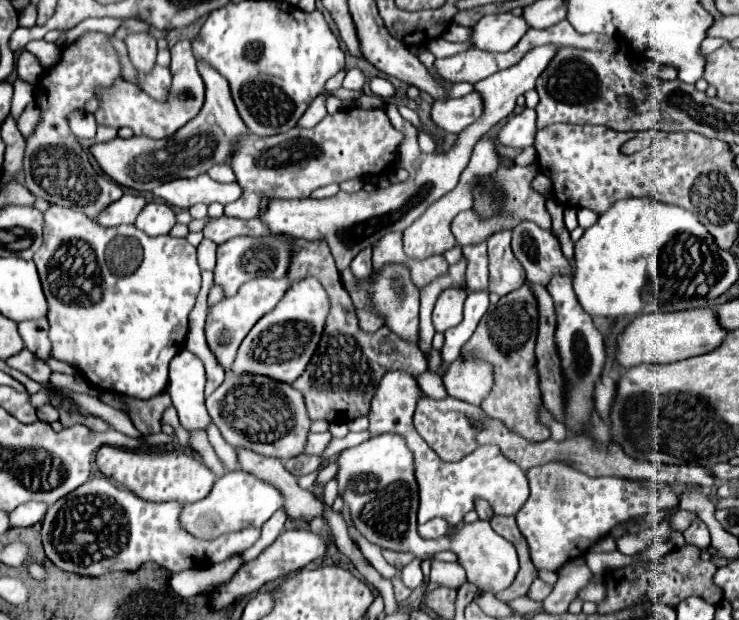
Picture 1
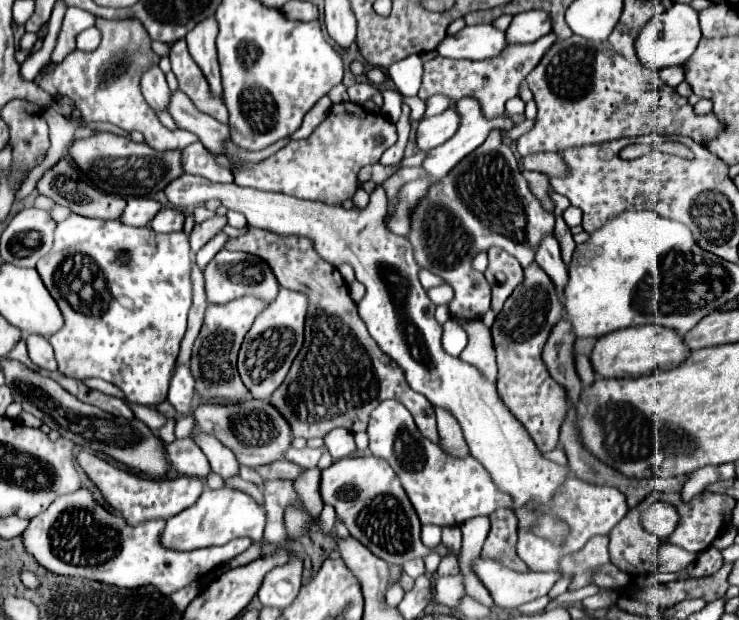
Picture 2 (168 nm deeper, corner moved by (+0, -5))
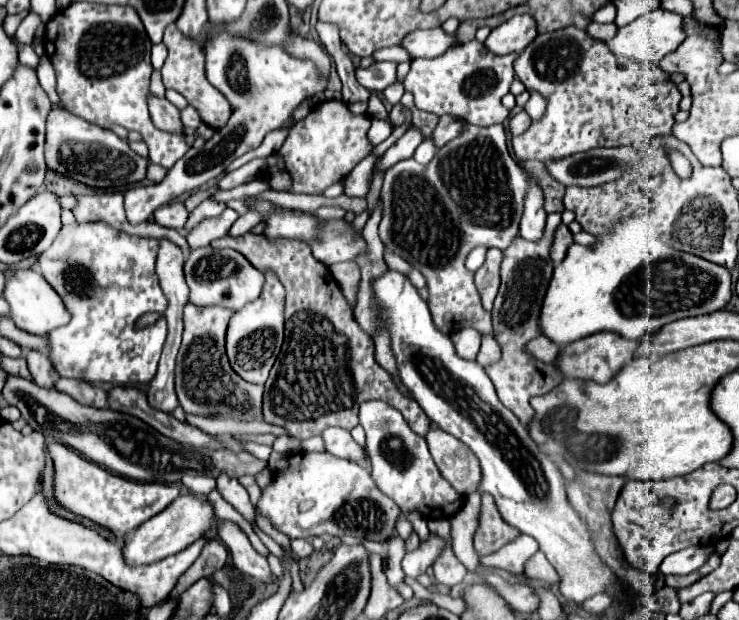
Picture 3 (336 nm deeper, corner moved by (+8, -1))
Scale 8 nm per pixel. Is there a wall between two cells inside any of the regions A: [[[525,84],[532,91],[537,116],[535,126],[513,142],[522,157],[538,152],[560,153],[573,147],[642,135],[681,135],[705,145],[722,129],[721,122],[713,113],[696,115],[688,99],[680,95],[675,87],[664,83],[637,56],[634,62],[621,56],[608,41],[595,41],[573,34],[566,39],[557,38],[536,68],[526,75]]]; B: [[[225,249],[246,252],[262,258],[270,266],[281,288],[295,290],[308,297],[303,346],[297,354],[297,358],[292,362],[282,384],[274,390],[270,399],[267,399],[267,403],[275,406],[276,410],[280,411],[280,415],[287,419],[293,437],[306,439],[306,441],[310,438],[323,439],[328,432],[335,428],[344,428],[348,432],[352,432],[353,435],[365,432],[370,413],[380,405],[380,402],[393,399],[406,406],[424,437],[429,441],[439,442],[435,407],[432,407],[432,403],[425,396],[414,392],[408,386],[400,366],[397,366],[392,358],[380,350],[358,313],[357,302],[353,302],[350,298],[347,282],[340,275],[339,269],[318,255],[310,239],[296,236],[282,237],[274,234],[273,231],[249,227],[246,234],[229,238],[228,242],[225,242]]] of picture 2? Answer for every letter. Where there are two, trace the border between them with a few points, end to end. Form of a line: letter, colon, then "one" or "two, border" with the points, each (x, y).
A: one
B: one

